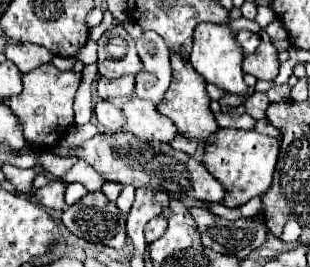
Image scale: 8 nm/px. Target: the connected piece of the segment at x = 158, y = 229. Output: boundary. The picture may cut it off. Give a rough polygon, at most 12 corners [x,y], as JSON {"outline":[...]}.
{"outline":[[160,215],[146,223],[144,235],[152,243],[166,231],[166,219]]}

